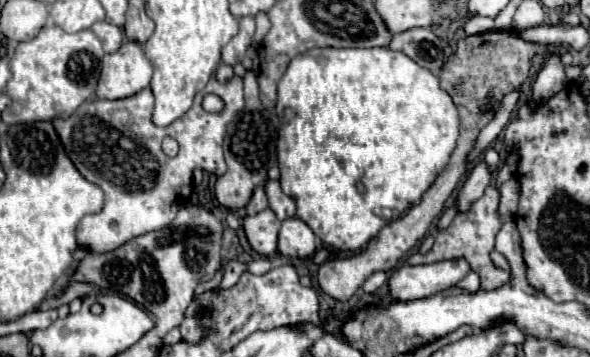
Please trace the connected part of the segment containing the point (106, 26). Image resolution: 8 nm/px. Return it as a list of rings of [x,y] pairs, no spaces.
[[[95,22],[91,26],[91,32],[97,34],[97,38],[103,42],[103,50],[107,54],[111,54],[113,50],[117,50],[117,46],[121,46],[121,40],[123,40],[123,34],[117,26],[109,24],[109,22]]]

